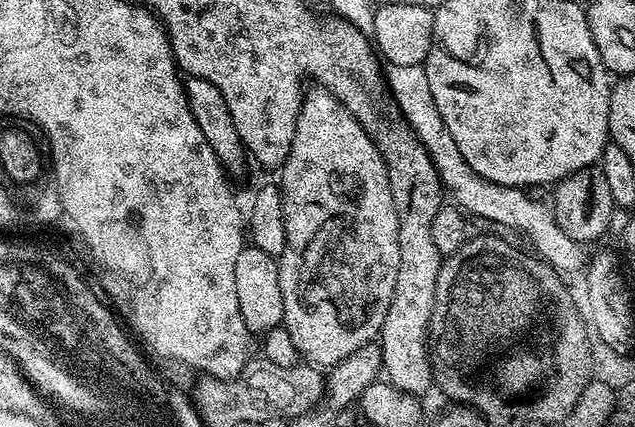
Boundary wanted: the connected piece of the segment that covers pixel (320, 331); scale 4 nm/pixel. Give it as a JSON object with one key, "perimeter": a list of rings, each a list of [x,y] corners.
{"perimeter":[[[313,87],[313,90],[304,94],[299,111],[299,119],[295,127],[295,139],[291,143],[291,151],[287,155],[285,164],[279,170],[279,188],[283,199],[283,219],[287,227],[287,243],[283,247],[283,255],[279,258],[279,287],[283,291],[283,311],[285,320],[283,328],[291,335],[291,343],[295,343],[298,354],[306,362],[317,367],[332,367],[347,359],[359,347],[370,344],[380,334],[381,324],[387,315],[387,307],[395,291],[395,275],[399,275],[399,219],[395,211],[395,199],[391,199],[391,183],[387,175],[387,167],[381,152],[375,143],[363,131],[361,124],[350,115],[347,107],[335,99],[327,90]]]}

